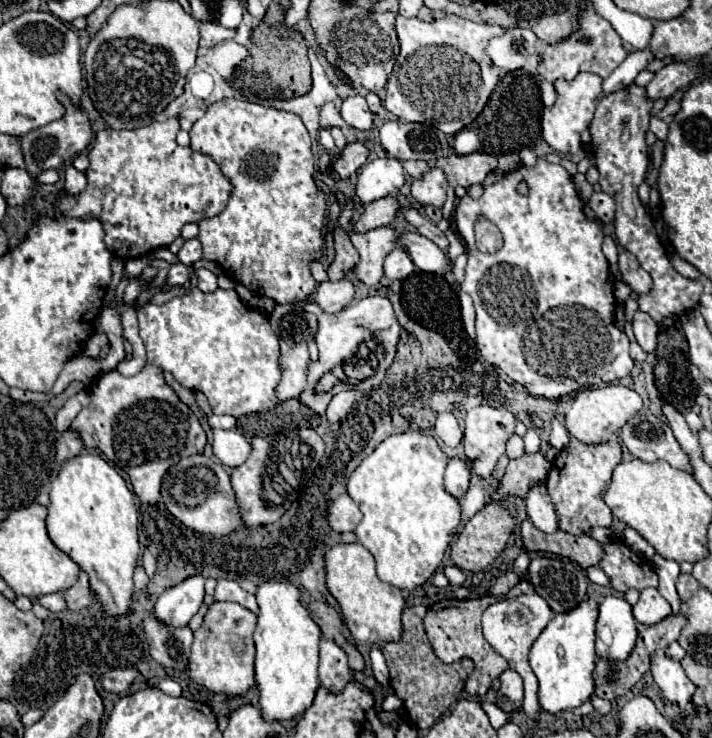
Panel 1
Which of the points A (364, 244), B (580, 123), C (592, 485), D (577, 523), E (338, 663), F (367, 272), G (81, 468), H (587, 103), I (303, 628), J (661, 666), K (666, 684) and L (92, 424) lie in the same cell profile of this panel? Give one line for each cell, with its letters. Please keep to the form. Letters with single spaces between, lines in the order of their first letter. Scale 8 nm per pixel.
A F
B H
C D
E
G
I
J K
L

